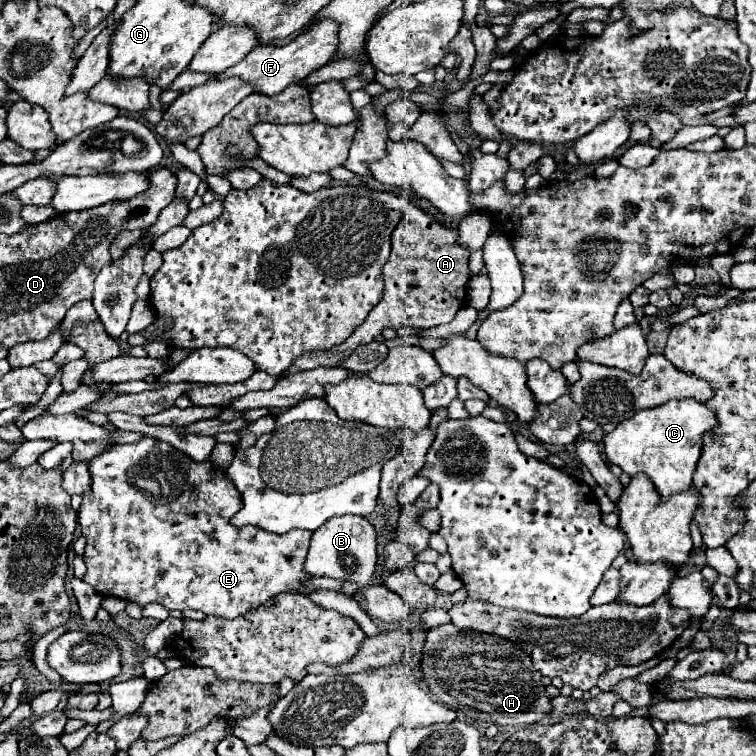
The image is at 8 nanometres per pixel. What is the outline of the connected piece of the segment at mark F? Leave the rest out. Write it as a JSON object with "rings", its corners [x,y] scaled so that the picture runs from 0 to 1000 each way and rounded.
{"rings":[[[440,26],[419,29],[417,34],[411,34],[403,45],[398,45],[396,50],[382,56],[380,61],[343,61],[343,63],[335,63],[319,82],[313,82],[303,93],[292,95],[282,106],[316,103],[327,111],[335,111],[340,124],[366,127],[377,114],[382,114],[385,108],[401,108],[411,95],[417,95],[419,90],[425,90],[427,85],[433,85],[440,77],[440,71],[446,66],[446,40],[448,40],[446,29],[440,29]]]}

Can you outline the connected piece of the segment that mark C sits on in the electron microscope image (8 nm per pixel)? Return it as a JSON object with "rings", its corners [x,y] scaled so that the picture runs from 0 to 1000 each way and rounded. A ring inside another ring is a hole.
{"rings":[[[917,526],[888,529],[872,540],[840,545],[837,553],[824,556],[811,571],[800,574],[800,601],[803,608],[832,627],[832,632],[856,627],[874,661],[885,661],[893,651],[914,648],[914,630],[919,627],[927,603],[927,574],[940,569],[946,561],[946,548],[933,540],[933,534]]]}

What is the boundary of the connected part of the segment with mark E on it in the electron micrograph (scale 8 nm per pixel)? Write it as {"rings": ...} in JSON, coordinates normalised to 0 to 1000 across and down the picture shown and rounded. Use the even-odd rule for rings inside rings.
{"rings":[[[192,579],[181,587],[157,587],[157,590],[147,590],[147,593],[136,595],[118,611],[118,627],[123,635],[123,640],[120,640],[123,651],[110,656],[104,683],[102,683],[107,704],[115,712],[115,722],[112,722],[112,733],[110,733],[115,757],[110,762],[110,770],[123,775],[134,788],[155,788],[168,796],[179,796],[184,802],[192,802],[197,796],[213,796],[221,807],[239,807],[239,810],[242,807],[266,807],[271,812],[282,812],[282,815],[292,815],[292,817],[313,817],[332,804],[356,799],[358,788],[364,788],[364,786],[393,780],[393,772],[398,767],[409,765],[409,759],[401,757],[401,741],[406,735],[406,722],[409,722],[409,704],[382,704],[382,706],[369,709],[369,706],[358,706],[358,704],[351,704],[337,696],[306,693],[303,688],[308,685],[308,680],[316,677],[316,669],[321,669],[319,656],[311,648],[311,643],[306,643],[306,638],[298,632],[298,627],[282,624],[282,616],[276,608],[271,608],[269,614],[261,614],[253,606],[247,606],[242,598],[226,593],[218,585],[205,582],[205,579]]]}

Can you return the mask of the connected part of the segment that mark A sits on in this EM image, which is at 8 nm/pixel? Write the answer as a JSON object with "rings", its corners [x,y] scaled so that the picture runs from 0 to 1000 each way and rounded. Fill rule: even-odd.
{"rings":[[[541,270],[530,286],[530,294],[517,310],[517,339],[515,347],[507,352],[509,384],[504,399],[488,413],[485,423],[470,434],[470,439],[435,466],[406,466],[388,484],[380,495],[390,495],[398,489],[414,489],[422,484],[448,484],[456,479],[472,458],[483,458],[493,452],[509,434],[573,434],[581,429],[591,429],[599,423],[607,407],[618,399],[618,370],[620,370],[620,333],[604,323],[604,304],[586,302],[573,288],[567,288],[557,275]]]}

